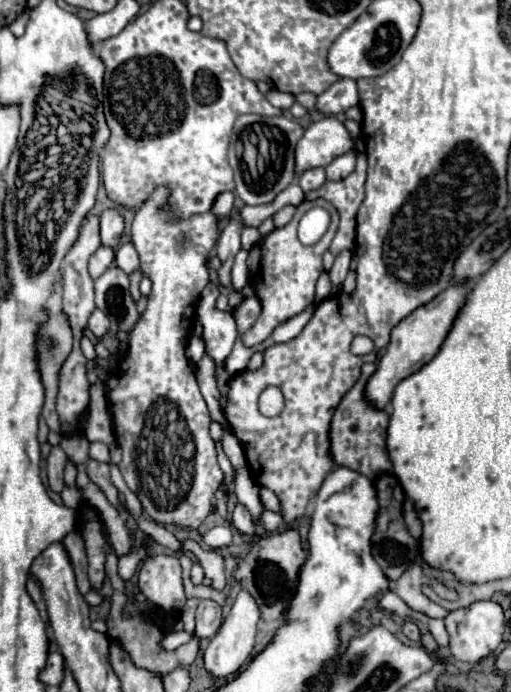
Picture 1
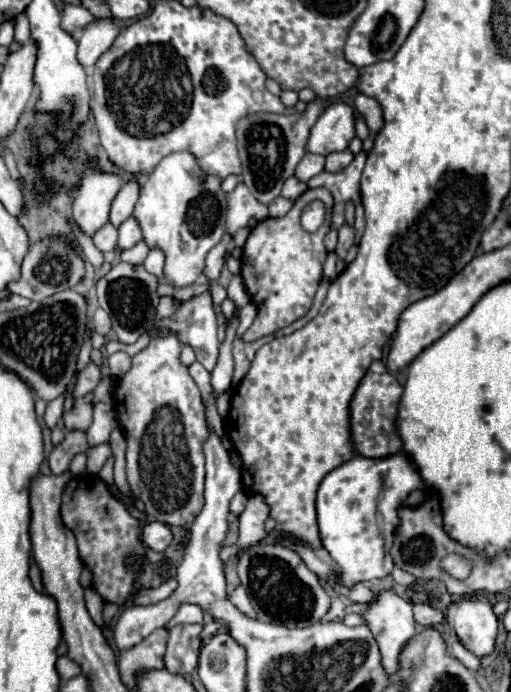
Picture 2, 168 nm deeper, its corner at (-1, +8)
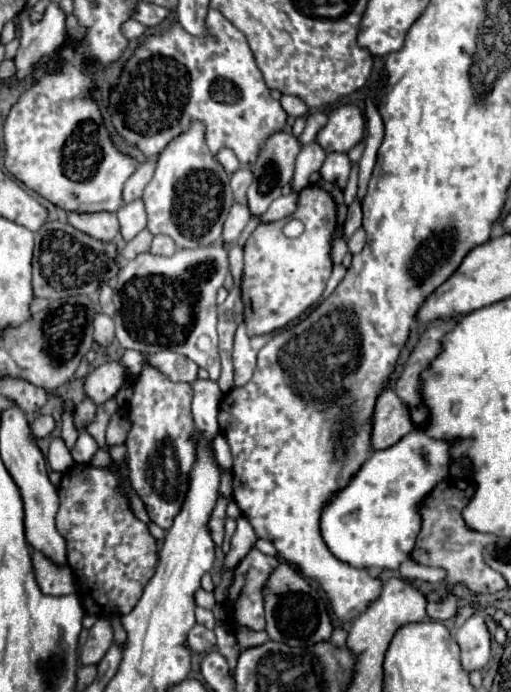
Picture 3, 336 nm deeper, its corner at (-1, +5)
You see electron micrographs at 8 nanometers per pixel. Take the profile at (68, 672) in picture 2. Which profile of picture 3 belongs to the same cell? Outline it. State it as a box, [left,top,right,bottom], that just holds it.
[79,619,113,665]

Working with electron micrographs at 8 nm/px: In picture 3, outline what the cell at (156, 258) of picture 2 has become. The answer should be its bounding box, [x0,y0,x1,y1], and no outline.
[151,235,177,257]

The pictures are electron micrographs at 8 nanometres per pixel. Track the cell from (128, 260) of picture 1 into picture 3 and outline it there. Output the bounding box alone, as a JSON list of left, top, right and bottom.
[117,199,147,241]

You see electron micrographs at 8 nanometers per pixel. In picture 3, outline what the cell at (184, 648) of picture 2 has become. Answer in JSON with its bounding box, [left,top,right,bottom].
[185,625,215,655]

